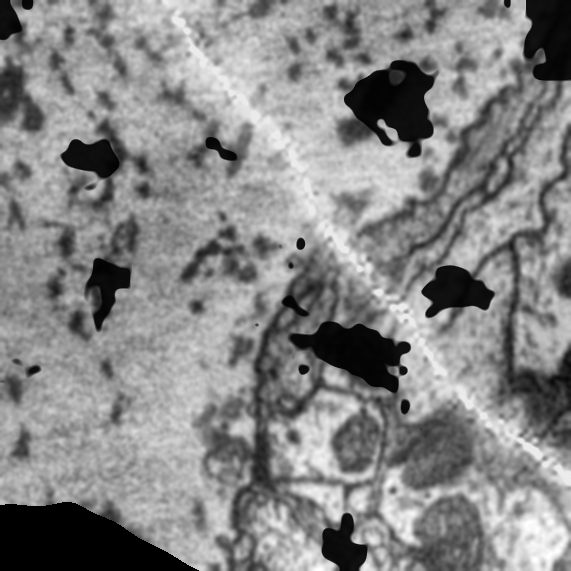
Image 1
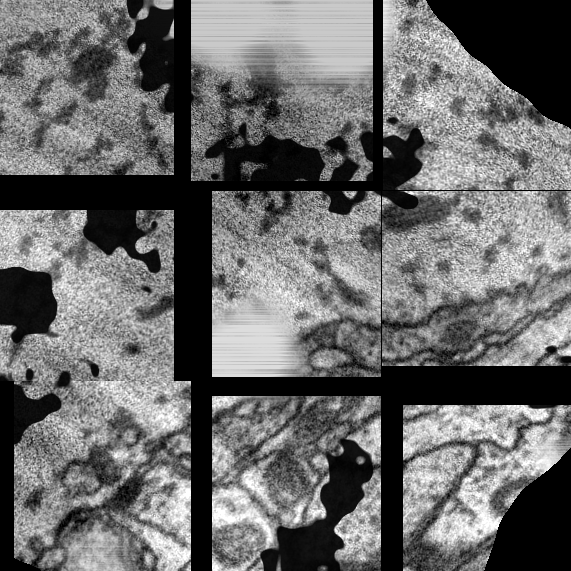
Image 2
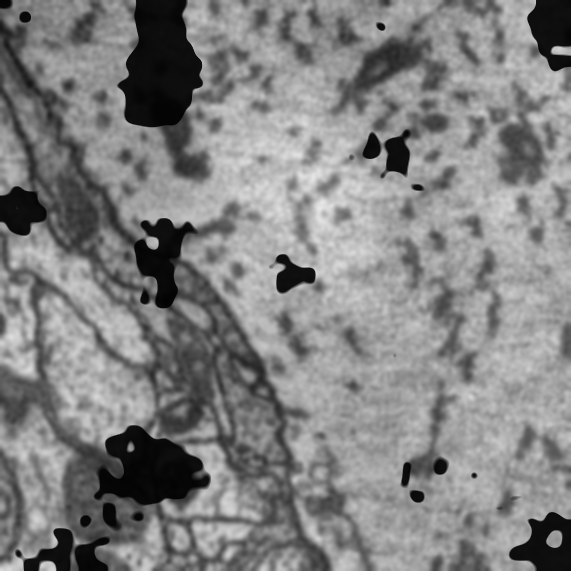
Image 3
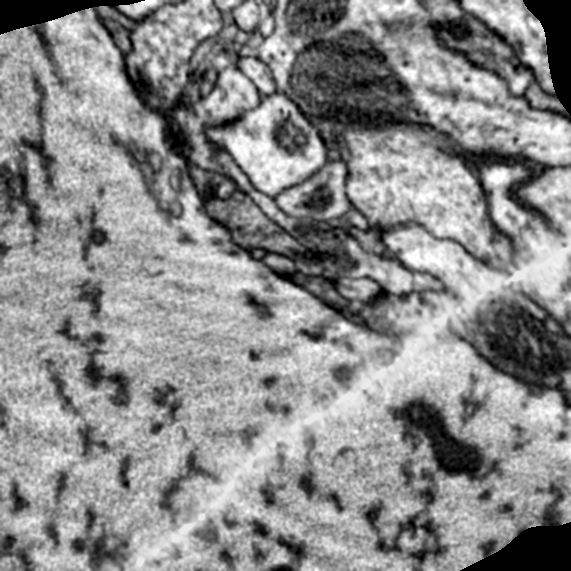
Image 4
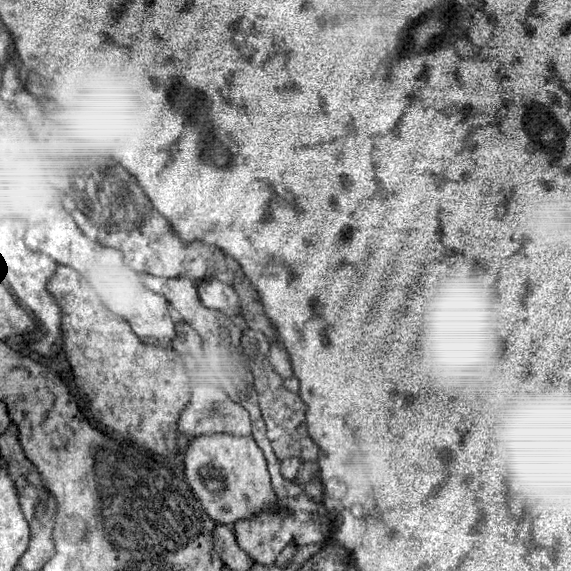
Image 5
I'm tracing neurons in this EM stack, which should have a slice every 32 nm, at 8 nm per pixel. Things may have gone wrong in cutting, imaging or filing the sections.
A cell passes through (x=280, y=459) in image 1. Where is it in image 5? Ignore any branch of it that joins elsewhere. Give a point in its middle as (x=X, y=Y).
(x=229, y=474)

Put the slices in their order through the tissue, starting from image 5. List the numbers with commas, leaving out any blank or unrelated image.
5, 4, 3, 2, 1

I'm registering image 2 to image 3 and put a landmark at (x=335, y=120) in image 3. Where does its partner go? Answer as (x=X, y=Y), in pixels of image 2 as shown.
(x=268, y=120)

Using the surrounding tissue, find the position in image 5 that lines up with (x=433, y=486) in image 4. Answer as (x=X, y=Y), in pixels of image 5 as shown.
(x=221, y=88)

